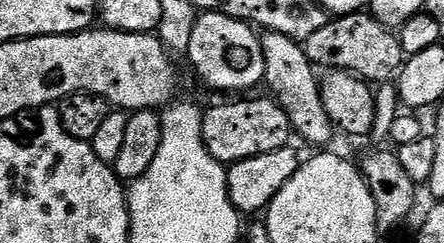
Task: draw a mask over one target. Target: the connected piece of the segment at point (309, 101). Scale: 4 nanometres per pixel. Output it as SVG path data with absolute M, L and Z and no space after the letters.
M275 30L261 35L264 48L264 62L266 64L265 85L270 85L269 93L284 108L284 112L290 121L290 129L298 134L310 146L314 148L326 148L336 135L334 121L328 116L328 112L322 103L320 78L316 73L313 62L308 60L303 43L301 41L284 36Z

